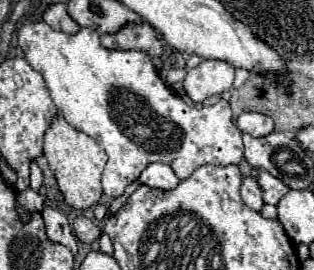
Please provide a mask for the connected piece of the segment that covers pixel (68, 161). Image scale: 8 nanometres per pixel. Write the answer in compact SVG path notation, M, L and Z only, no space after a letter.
M55 116L45 132L43 154L57 178L57 184L59 184L61 194L65 196L65 202L71 208L85 210L99 202L99 198L103 194L101 192L101 174L103 174L103 168L107 162L107 154L91 136L75 130L61 116Z

